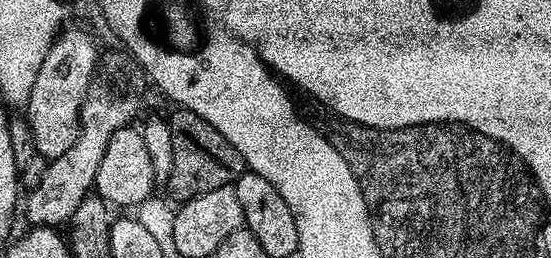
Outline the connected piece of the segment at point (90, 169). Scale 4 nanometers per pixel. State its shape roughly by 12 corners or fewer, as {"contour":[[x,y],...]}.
{"contour":[[102,52],[77,141],[28,194],[30,226],[61,227],[94,188],[103,151],[140,111],[145,71]]}

